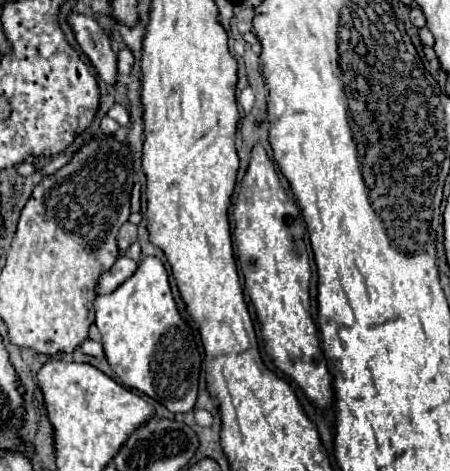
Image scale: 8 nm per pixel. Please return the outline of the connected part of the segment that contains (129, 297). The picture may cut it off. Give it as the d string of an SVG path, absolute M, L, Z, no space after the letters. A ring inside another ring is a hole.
M144 257L136 273L114 293L96 297L94 309L106 359L120 381L126 387L162 403L172 413L194 411L200 377L200 353L192 327L182 321L176 309L162 261L158 257Z

